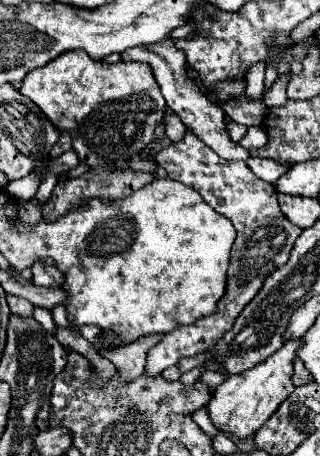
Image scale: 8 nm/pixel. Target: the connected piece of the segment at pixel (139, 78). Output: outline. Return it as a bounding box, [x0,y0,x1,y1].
[20,52,164,170]

